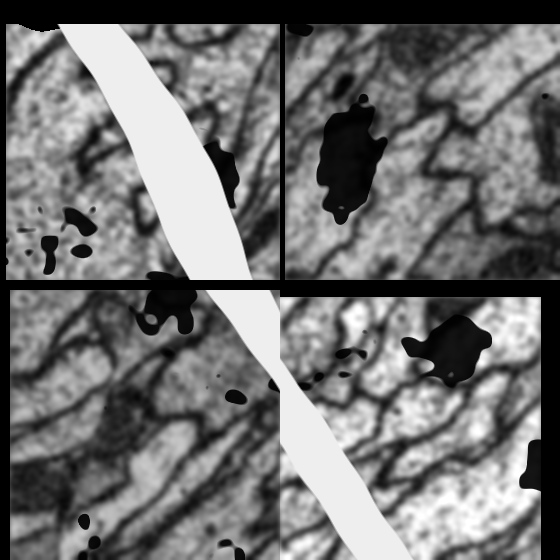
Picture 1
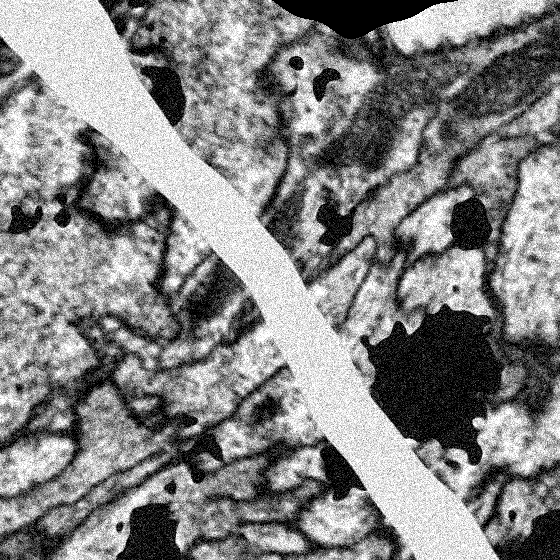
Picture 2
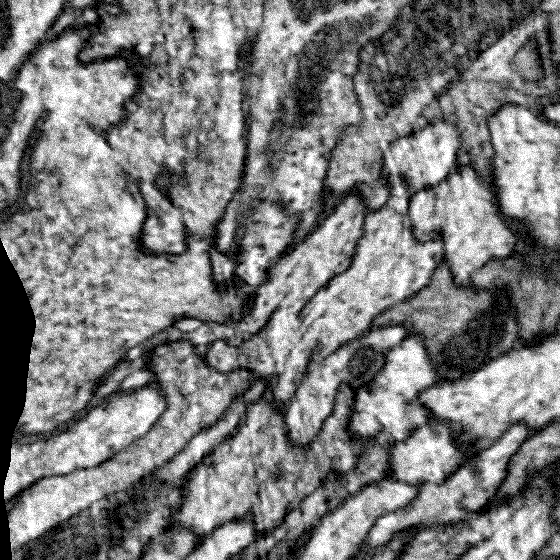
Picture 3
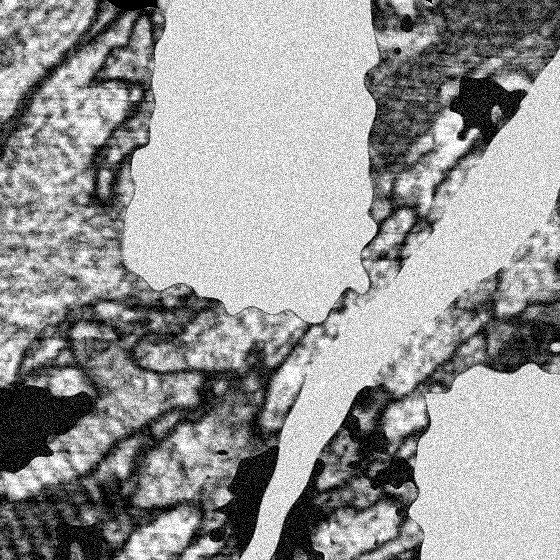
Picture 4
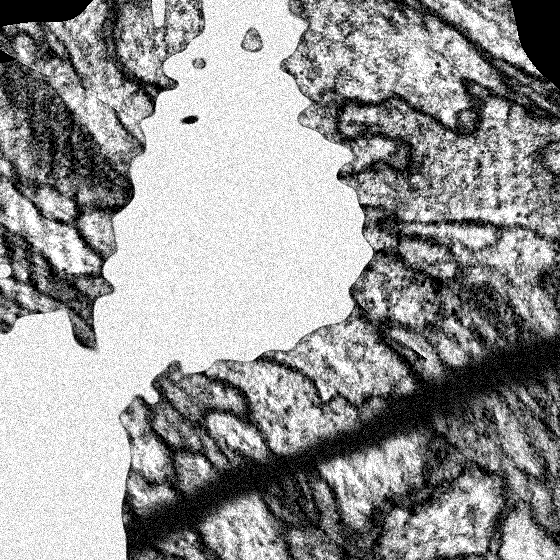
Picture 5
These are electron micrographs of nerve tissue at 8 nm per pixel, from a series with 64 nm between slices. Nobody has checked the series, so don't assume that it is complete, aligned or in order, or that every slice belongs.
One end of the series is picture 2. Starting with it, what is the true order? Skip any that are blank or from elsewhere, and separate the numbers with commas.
2, 3, 5, 4, 1

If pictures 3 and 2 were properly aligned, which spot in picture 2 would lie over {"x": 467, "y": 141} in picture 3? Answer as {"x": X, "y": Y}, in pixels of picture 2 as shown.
{"x": 495, "y": 193}

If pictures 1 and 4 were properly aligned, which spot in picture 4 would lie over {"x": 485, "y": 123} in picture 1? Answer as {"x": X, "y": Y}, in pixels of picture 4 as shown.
{"x": 453, "y": 166}

